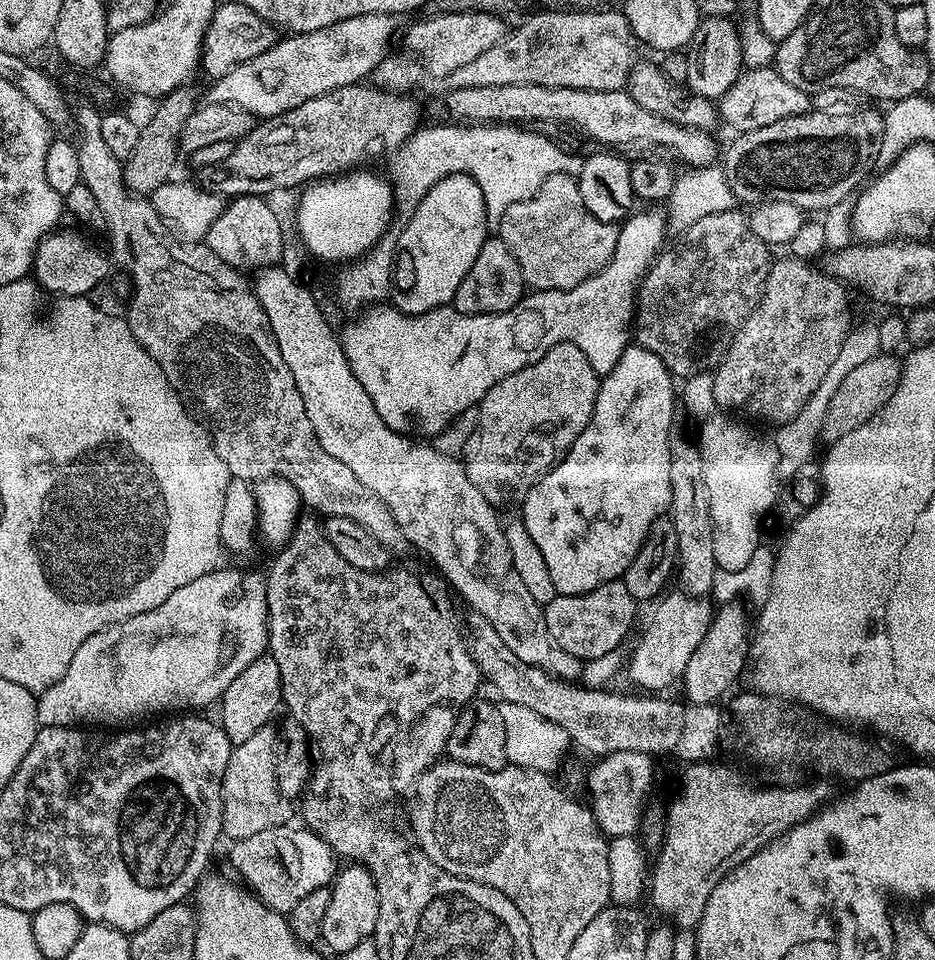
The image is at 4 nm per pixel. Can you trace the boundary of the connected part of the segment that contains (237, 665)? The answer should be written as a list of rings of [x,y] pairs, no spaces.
[[[221,567],[219,570],[206,574],[202,578],[194,578],[182,590],[174,590],[162,606],[154,606],[154,610],[146,610],[146,614],[136,614],[134,618],[126,618],[98,634],[90,634],[82,646],[78,646],[74,658],[70,658],[70,666],[66,666],[66,674],[54,686],[39,693],[36,702],[36,723],[40,728],[75,728],[77,726],[96,726],[92,724],[112,724],[108,726],[124,726],[127,720],[135,718],[139,712],[168,712],[164,714],[184,714],[189,710],[203,710],[210,704],[215,704],[223,697],[224,691],[260,656],[265,655],[268,647],[268,603],[266,602],[266,580],[256,572],[235,572],[232,568]]]

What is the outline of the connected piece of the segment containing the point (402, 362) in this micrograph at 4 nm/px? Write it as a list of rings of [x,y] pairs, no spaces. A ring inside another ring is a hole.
[[[656,206],[645,208],[648,208],[645,212],[633,211],[619,225],[620,233],[618,234],[618,242],[616,243],[616,249],[612,255],[611,262],[602,270],[598,270],[598,274],[586,278],[586,282],[582,282],[565,292],[559,292],[558,290],[532,290],[510,310],[492,312],[489,316],[462,314],[457,308],[451,306],[435,308],[421,316],[407,316],[404,312],[399,312],[395,306],[372,306],[363,314],[357,315],[353,319],[357,320],[353,324],[346,325],[344,332],[342,331],[344,353],[350,362],[350,370],[354,370],[354,378],[358,378],[358,382],[362,382],[362,387],[366,389],[366,394],[370,394],[370,402],[374,402],[374,410],[378,410],[382,422],[386,422],[386,426],[390,426],[390,430],[394,430],[395,432],[411,434],[416,438],[434,438],[439,432],[445,432],[466,410],[477,407],[480,401],[483,400],[484,395],[498,382],[502,382],[502,378],[510,378],[510,374],[518,374],[518,370],[522,370],[526,366],[538,362],[538,358],[542,358],[542,354],[546,354],[546,350],[550,350],[554,346],[563,343],[578,346],[578,350],[582,350],[582,354],[586,354],[586,358],[590,358],[590,366],[594,366],[597,376],[602,378],[606,374],[610,374],[610,370],[614,370],[614,366],[618,366],[618,358],[622,358],[622,354],[628,349],[630,343],[630,333],[634,328],[634,313],[638,303],[640,282],[644,279],[645,274],[648,273],[649,268],[652,267],[653,260],[660,255],[664,247],[664,232],[666,229],[665,213],[661,209],[659,212],[656,209],[659,207]]]

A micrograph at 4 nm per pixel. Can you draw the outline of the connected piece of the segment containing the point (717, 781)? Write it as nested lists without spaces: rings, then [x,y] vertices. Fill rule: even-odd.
[[[716,762],[685,767],[688,769],[680,780],[680,793],[668,812],[668,830],[664,834],[660,858],[657,862],[655,860],[654,873],[650,878],[653,906],[664,915],[661,917],[667,918],[677,929],[696,929],[700,925],[702,910],[706,910],[706,902],[710,902],[710,894],[714,894],[714,886],[718,886],[718,882],[722,882],[726,874],[730,874],[733,868],[752,857],[770,841],[776,840],[782,833],[808,820],[829,799],[828,788],[824,785],[827,783],[824,782],[760,786],[734,768],[712,763]]]

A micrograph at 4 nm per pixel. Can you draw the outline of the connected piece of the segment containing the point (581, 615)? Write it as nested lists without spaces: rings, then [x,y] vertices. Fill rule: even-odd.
[[[623,579],[611,580],[586,594],[573,596],[556,595],[549,604],[543,605],[546,630],[566,654],[574,654],[582,662],[602,658],[621,647],[636,620],[638,602],[626,590]]]

